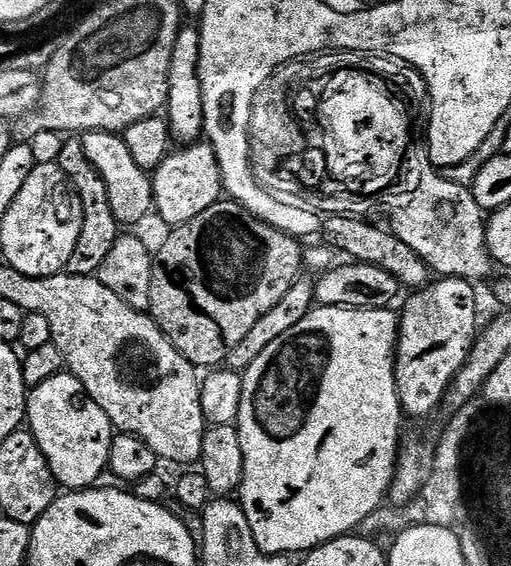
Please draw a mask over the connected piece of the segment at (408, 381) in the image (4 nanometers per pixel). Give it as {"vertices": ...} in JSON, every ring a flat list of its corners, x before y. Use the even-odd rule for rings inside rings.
{"vertices":[[458,276,434,279,424,288,416,289,410,296,413,297,406,302,405,309,399,312,393,378,402,409,408,415,410,412,413,416,425,416,440,406,441,399,446,399,449,385,457,371,465,364,479,332,479,313,476,308,474,285,468,280,460,280]]}

